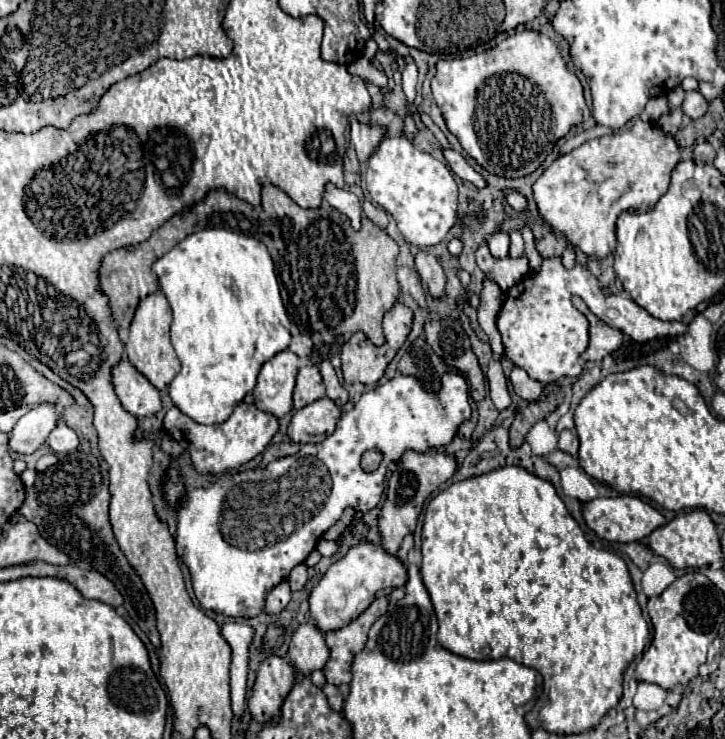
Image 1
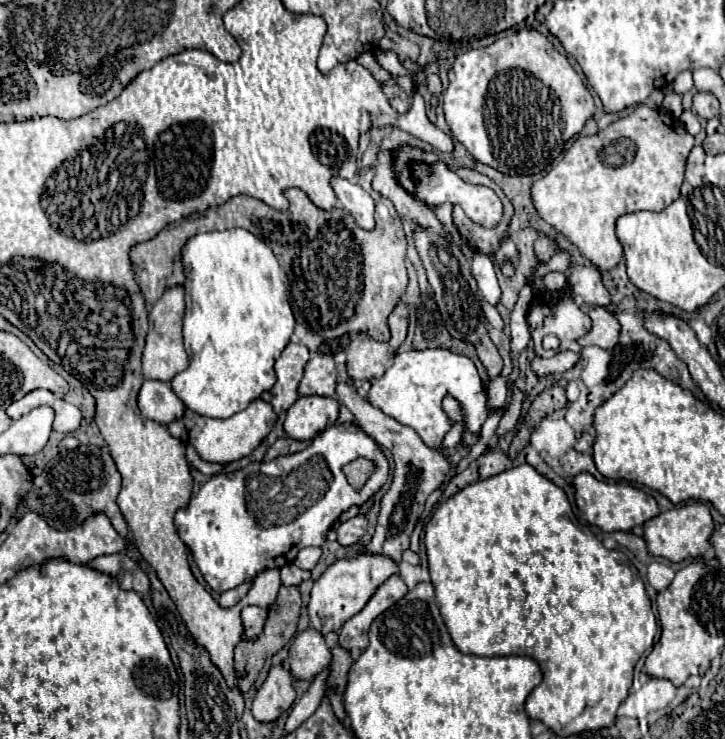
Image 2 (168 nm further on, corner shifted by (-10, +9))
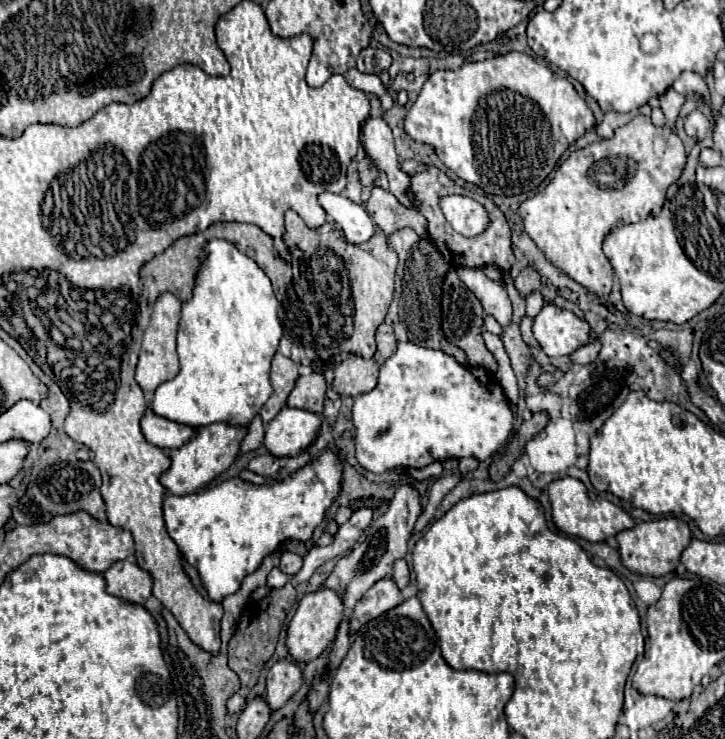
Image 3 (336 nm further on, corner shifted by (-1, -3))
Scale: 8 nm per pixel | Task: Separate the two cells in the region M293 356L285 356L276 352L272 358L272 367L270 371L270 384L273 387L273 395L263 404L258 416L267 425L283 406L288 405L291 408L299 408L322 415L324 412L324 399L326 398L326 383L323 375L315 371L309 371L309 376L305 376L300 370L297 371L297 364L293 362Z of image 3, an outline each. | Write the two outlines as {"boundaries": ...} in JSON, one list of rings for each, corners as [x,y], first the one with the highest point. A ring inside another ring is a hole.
{"boundaries":[[[[276,352],[272,358],[270,384],[273,387],[273,395],[263,404],[258,413],[264,425],[271,422],[281,408],[286,406],[289,393],[292,392],[297,378],[301,375],[300,370],[297,371],[297,364],[293,362],[293,359],[293,356],[287,357],[279,352]]],[[[309,371],[309,376],[301,373],[296,380],[295,387],[289,393],[286,405],[322,415],[324,399],[326,398],[326,383],[323,375]]]]}

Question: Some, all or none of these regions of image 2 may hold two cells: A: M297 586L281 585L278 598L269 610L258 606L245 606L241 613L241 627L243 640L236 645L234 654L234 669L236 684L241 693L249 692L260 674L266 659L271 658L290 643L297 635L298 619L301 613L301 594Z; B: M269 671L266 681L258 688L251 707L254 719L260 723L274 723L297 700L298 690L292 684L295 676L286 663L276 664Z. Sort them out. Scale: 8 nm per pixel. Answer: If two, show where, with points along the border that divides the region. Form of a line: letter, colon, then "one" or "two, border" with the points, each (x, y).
A: two, border (267, 610), (266, 619), (260, 634), (253, 640), (243, 639)
B: one

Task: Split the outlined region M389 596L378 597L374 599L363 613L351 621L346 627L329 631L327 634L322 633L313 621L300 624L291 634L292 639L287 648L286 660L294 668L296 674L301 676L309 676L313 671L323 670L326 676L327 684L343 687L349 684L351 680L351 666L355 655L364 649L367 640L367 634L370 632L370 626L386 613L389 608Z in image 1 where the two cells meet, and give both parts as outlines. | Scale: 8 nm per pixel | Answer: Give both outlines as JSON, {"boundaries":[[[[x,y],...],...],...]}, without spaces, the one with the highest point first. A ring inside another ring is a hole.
{"boundaries":[[[[389,596],[374,599],[363,613],[346,627],[325,634],[330,658],[323,668],[327,684],[343,687],[351,680],[351,666],[355,655],[364,649],[370,626],[386,613]]],[[[313,621],[300,624],[291,634],[286,660],[296,674],[309,676],[313,671],[323,670],[330,658],[330,649],[326,645],[325,634]]]]}

